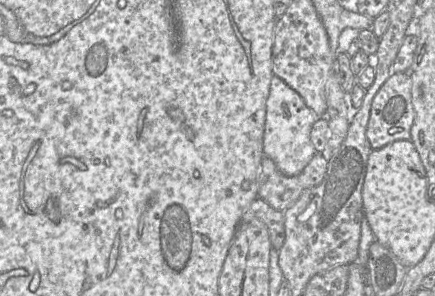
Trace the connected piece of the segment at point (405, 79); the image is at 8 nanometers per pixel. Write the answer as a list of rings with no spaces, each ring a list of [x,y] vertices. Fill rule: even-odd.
[[[402,72],[389,76],[375,95],[366,130],[372,150],[380,149],[396,140],[411,140],[410,130],[414,122],[411,90],[411,76],[409,72]]]

